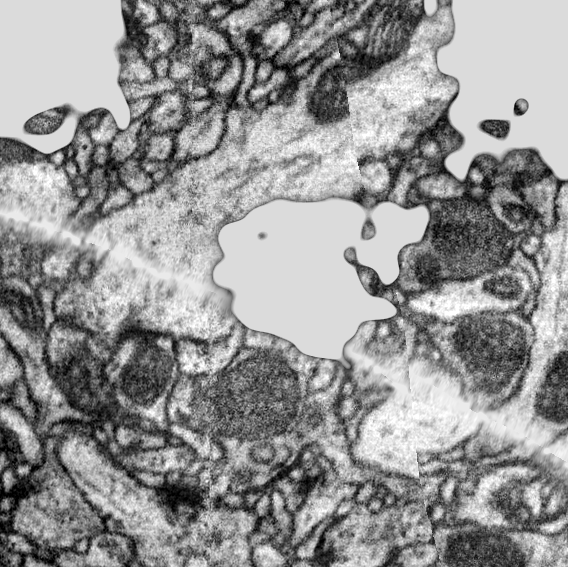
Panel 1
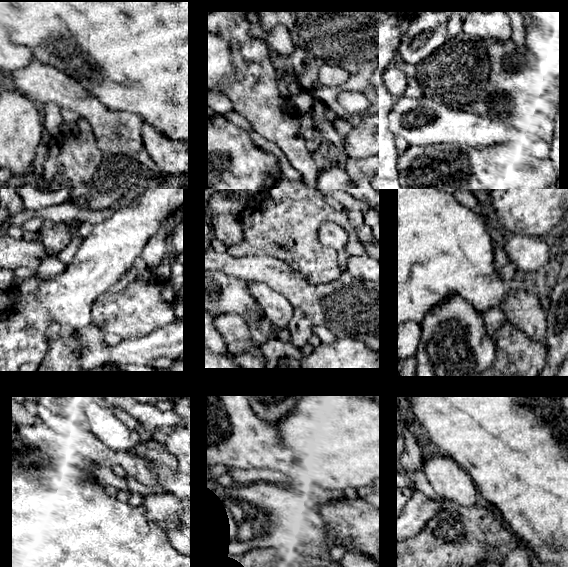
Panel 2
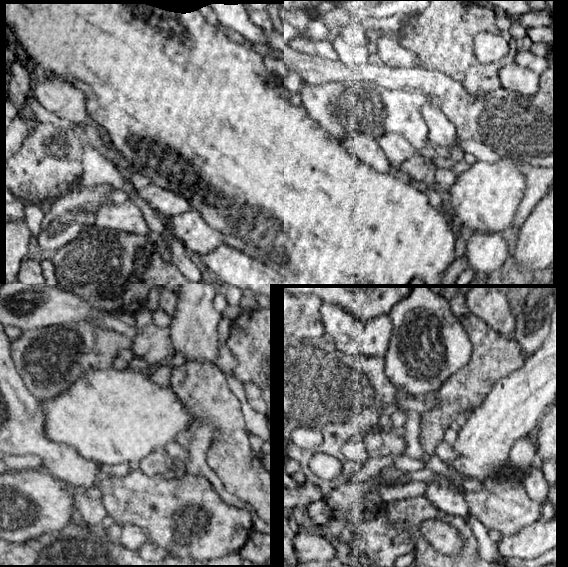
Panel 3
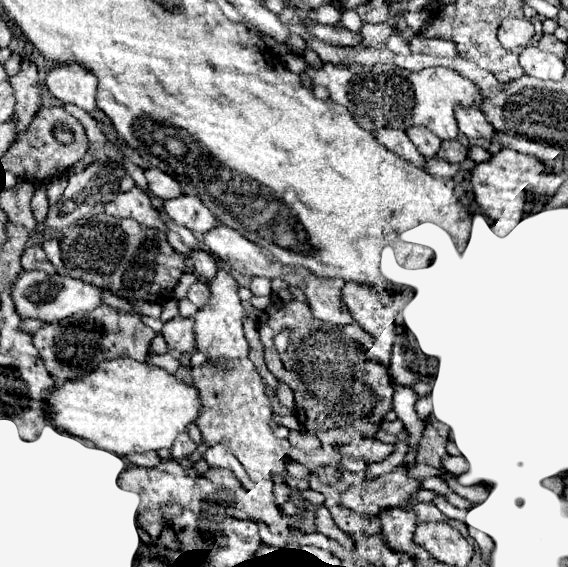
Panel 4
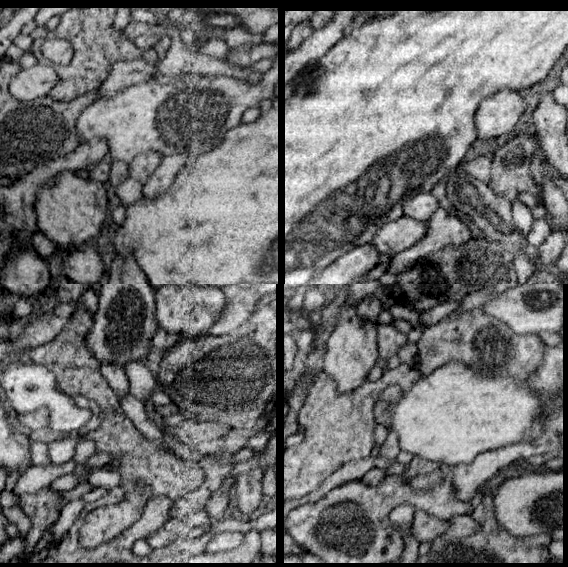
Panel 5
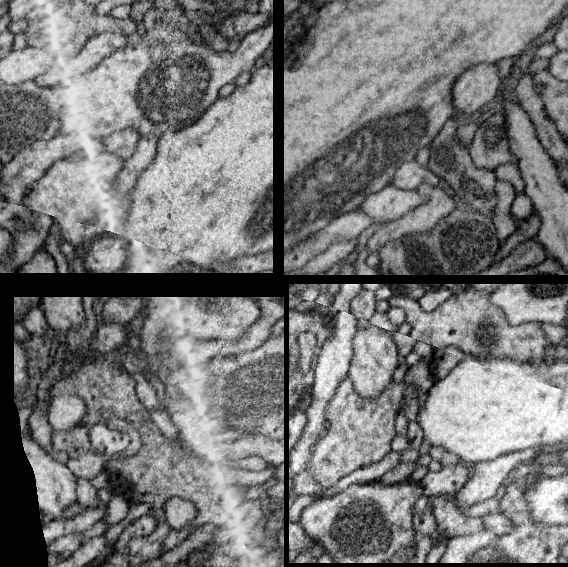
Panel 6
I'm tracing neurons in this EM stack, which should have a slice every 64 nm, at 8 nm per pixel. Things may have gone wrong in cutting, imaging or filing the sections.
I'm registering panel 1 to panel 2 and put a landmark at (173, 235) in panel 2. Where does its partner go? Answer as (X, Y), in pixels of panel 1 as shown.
(18, 442)

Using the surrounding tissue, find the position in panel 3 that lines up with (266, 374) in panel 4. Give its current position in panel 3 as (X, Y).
(241, 384)

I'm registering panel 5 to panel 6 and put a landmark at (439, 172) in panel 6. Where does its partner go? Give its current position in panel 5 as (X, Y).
(456, 203)

